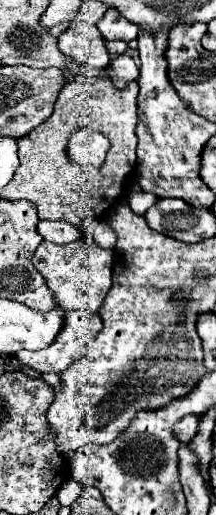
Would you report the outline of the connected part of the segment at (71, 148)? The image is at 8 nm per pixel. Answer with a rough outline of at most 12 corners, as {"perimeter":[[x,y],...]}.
{"perimeter":[[91,129],[75,131],[69,157],[99,167],[109,149],[107,137]]}

